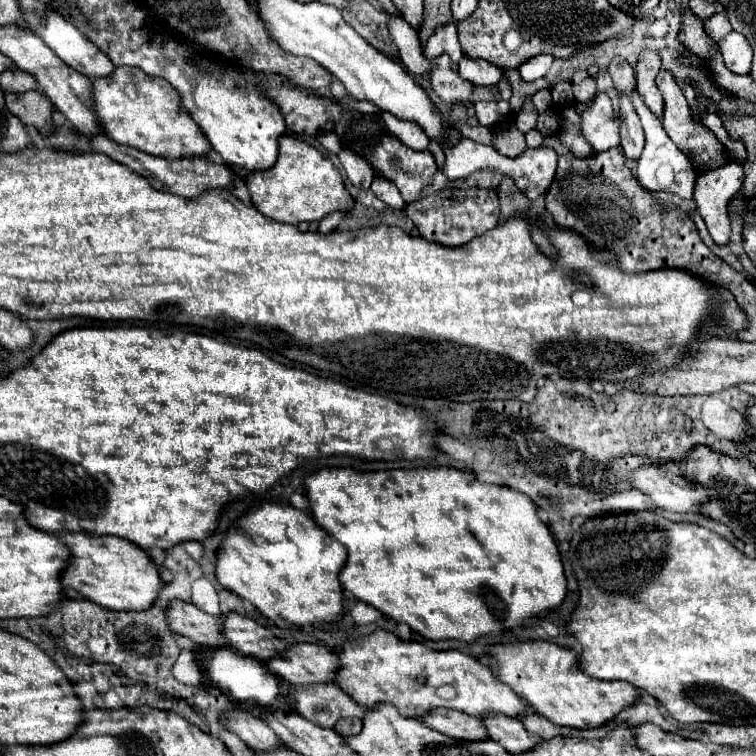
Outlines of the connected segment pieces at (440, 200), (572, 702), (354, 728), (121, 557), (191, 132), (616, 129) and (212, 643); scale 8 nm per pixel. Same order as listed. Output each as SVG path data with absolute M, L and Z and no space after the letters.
M472 188L472 190L442 190L434 196L422 198L418 202L412 202L406 206L408 218L416 224L418 232L422 238L442 244L442 246L462 246L470 242L476 236L482 236L484 232L496 228L498 216L500 216L500 206L498 206L498 194L496 190L482 190L482 188Z
M516 642L496 644L490 650L494 674L504 680L516 694L522 694L536 714L548 718L558 726L570 728L600 728L612 722L624 708L634 706L640 700L640 690L628 682L606 682L580 672L578 654L570 648L562 648L552 642Z
M340 720L340 724L336 724L336 732L340 732L342 736L354 736L360 734L362 730L362 720Z
M64 534L64 542L72 552L70 568L64 572L64 586L86 596L90 602L112 610L148 610L164 582L156 562L138 544L116 536L88 536L88 534Z
M122 66L116 68L112 76L94 80L92 98L104 132L118 144L128 144L148 154L172 160L182 156L206 156L212 150L212 144L200 126L180 104L176 88L172 88L164 78L146 76L140 68Z
M604 92L596 94L594 104L582 114L582 132L584 132L586 140L596 148L596 152L620 146L620 118L614 114L612 102Z
M182 600L172 602L168 608L168 622L180 636L188 636L204 648L228 646L226 638L222 636L220 616L210 616L198 610L194 604Z

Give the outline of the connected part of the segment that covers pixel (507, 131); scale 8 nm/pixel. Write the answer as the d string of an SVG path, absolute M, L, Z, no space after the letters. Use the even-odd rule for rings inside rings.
M510 124L502 130L494 130L492 140L494 140L494 148L508 158L516 158L526 150L524 134L514 124Z

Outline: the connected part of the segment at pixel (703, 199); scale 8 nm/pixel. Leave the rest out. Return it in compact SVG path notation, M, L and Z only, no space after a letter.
M736 162L726 164L724 168L708 170L698 174L696 178L696 200L708 232L716 244L726 246L730 236L728 222L728 199L740 190L742 186L742 166Z

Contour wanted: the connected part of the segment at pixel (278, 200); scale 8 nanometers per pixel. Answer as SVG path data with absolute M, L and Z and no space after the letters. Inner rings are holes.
M294 136L280 138L278 162L268 170L248 174L246 186L252 194L254 206L264 212L264 216L294 226L300 222L320 222L332 212L352 212L356 204L354 194L348 192L342 172L332 164L332 160Z

